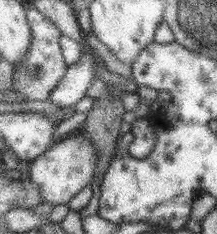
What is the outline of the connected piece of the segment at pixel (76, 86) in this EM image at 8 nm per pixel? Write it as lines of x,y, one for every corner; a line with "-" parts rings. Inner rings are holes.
87,48
80,61
69,66
67,74
50,94
50,99
54,104
71,107
76,105
80,99
84,99
90,83
96,79
92,53
94,52

